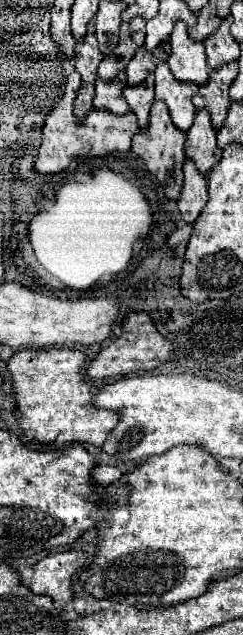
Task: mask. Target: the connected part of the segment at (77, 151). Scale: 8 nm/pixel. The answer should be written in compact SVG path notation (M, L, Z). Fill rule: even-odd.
M74 71L66 79L64 95L58 107L50 111L46 119L46 127L42 129L42 145L40 145L36 165L34 165L40 173L58 173L72 163L72 157L100 157L100 155L108 155L114 151L124 153L130 149L132 135L136 135L140 129L138 119L130 111L126 115L114 115L106 109L92 109L86 115L86 119L78 121L72 111L72 103L74 103L78 87L80 87L80 73Z

